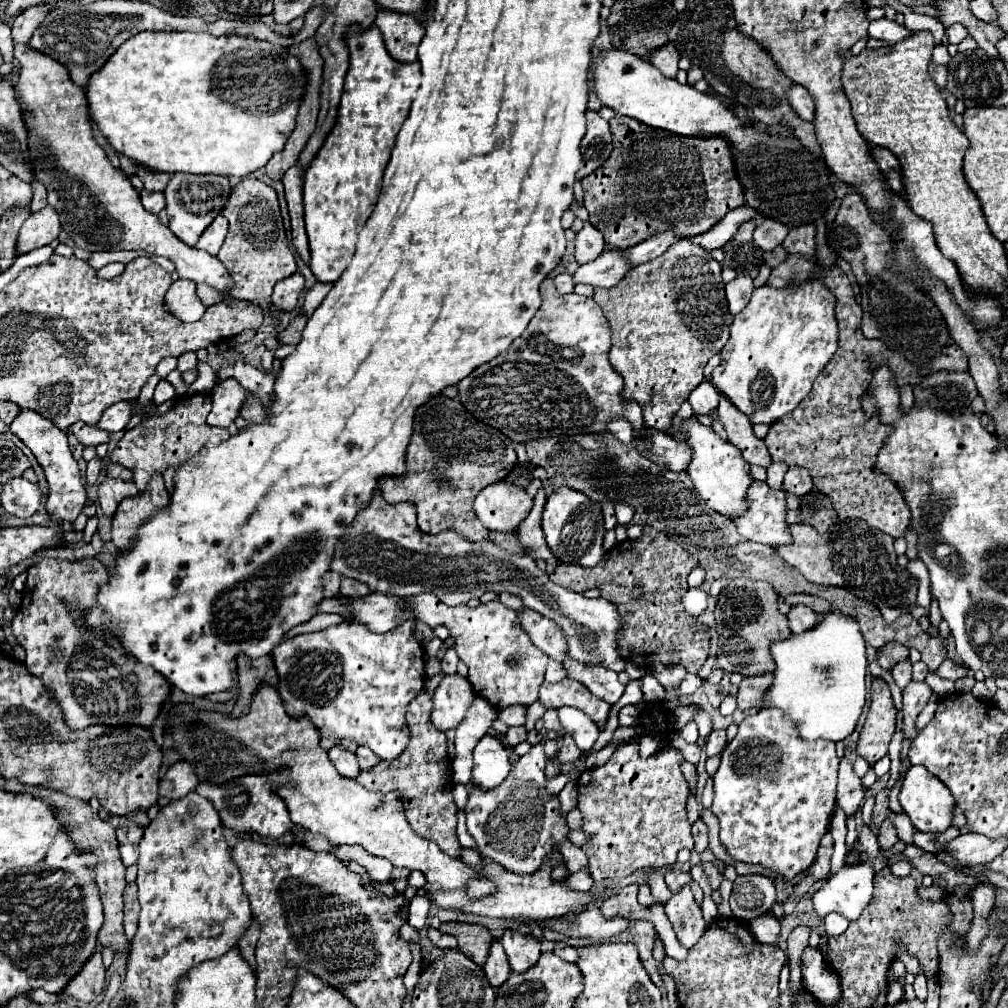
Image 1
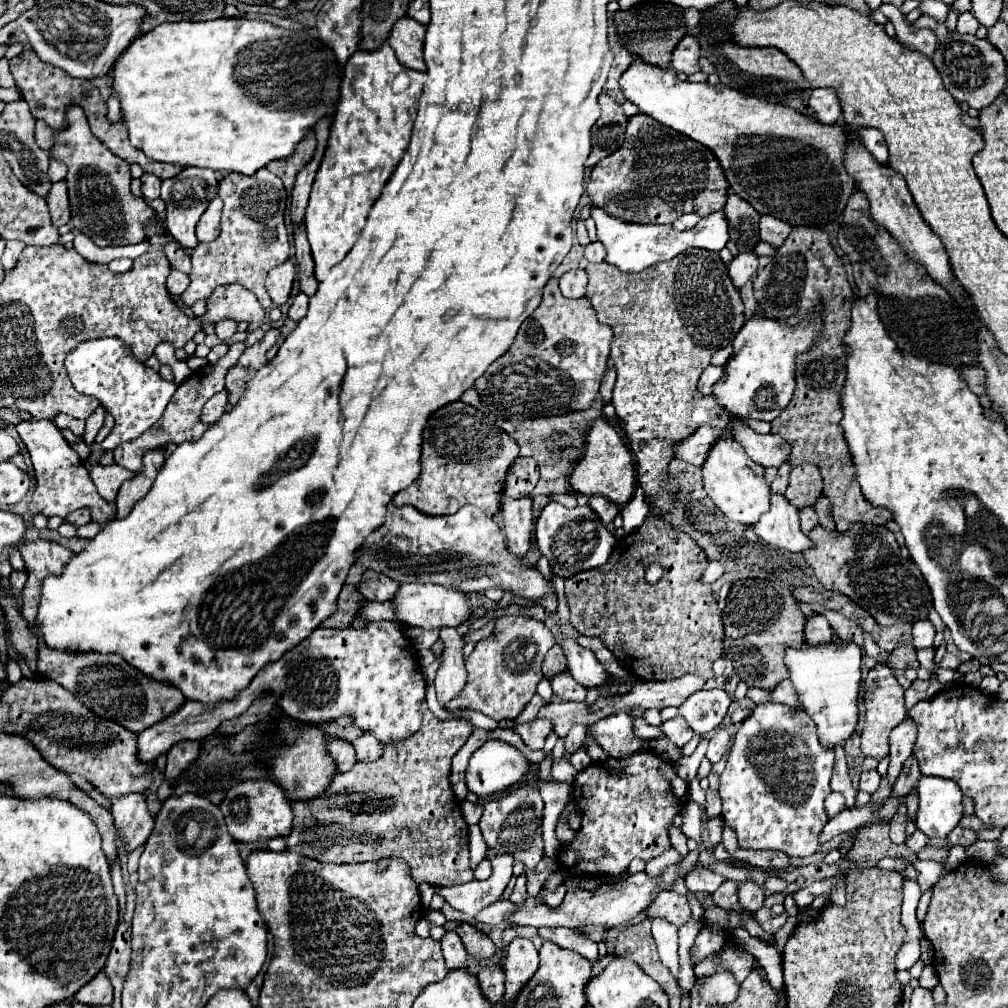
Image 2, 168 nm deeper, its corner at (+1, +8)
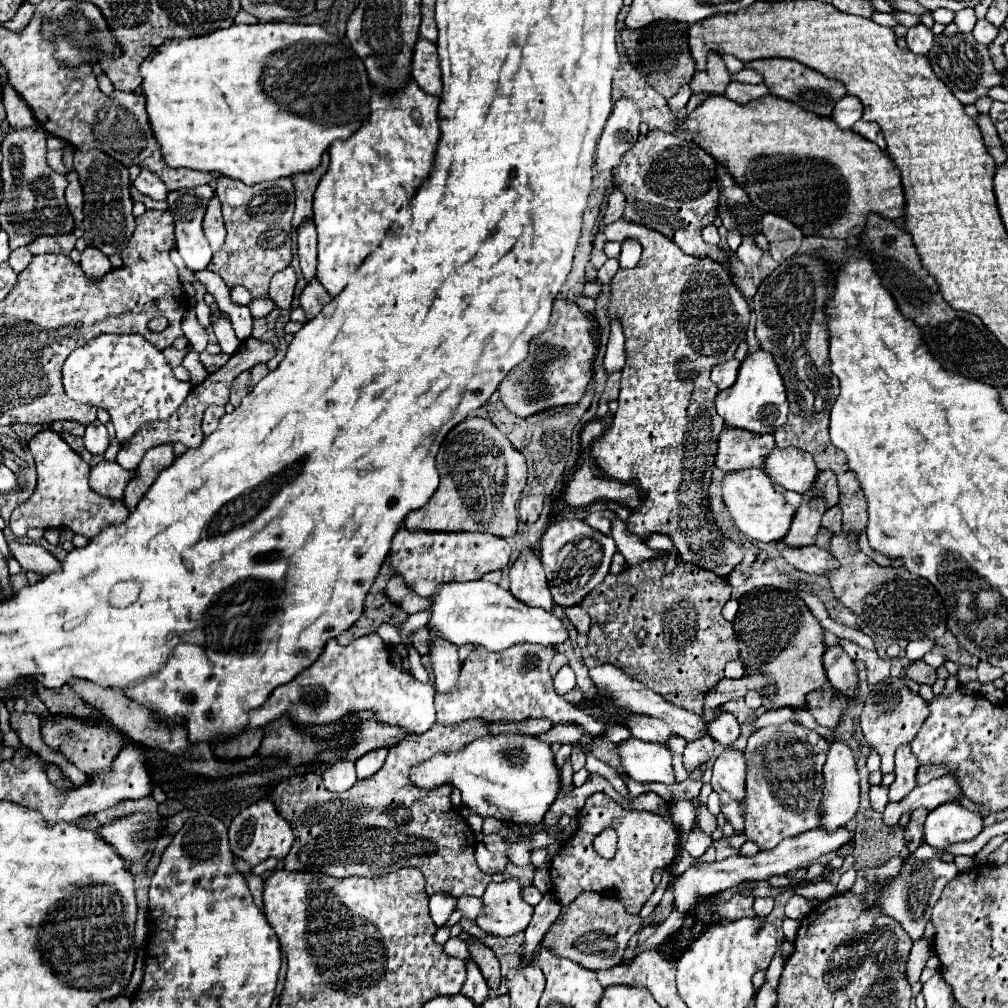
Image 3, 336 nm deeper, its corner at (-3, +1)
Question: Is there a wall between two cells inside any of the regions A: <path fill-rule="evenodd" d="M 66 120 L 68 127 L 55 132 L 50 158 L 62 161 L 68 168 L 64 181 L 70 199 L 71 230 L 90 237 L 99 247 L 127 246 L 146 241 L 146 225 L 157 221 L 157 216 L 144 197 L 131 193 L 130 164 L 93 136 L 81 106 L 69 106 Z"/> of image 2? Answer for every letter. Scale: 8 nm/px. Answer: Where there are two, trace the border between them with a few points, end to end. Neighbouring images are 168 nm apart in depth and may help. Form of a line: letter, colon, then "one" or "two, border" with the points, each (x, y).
A: one

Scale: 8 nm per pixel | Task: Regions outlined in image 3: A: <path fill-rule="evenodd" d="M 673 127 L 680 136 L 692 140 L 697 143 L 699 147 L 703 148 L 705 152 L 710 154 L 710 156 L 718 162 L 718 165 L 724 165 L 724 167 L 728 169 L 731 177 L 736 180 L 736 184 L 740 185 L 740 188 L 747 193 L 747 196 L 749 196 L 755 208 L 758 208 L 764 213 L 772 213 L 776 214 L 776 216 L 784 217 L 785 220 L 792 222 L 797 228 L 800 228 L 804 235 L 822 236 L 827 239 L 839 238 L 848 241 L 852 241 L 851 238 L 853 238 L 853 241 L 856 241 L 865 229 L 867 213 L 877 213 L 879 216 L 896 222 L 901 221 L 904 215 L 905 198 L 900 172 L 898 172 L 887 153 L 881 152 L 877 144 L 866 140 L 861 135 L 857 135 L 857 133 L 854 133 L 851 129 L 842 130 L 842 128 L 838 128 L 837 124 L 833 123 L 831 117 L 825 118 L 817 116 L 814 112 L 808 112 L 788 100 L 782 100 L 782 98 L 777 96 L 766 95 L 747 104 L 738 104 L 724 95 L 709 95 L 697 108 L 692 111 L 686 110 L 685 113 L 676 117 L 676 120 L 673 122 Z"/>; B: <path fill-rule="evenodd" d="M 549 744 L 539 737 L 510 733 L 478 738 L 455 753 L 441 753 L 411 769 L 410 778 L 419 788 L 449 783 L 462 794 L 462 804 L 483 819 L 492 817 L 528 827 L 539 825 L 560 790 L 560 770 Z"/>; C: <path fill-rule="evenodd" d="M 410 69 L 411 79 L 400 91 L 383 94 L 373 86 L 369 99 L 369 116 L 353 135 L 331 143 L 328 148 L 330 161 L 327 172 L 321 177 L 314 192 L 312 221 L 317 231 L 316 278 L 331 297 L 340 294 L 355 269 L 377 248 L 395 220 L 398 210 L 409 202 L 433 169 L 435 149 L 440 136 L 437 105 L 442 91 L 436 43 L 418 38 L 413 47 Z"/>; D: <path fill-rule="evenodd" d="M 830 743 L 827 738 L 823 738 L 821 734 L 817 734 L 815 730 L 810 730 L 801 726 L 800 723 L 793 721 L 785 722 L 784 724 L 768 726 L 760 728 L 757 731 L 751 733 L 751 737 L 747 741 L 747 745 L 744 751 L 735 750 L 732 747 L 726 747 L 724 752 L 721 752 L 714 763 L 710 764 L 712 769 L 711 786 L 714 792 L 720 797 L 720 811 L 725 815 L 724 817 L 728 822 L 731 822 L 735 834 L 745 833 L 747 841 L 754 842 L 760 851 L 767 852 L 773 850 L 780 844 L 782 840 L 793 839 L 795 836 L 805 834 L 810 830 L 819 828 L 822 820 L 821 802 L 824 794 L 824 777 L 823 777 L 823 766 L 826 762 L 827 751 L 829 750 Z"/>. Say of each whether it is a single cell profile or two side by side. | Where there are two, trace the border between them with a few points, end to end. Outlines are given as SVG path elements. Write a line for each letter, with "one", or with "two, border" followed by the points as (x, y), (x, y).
A: one
B: one
C: two, border (411, 79), (423, 90), (438, 96)
D: two, border (744, 751), (744, 796), (739, 802), (744, 831)

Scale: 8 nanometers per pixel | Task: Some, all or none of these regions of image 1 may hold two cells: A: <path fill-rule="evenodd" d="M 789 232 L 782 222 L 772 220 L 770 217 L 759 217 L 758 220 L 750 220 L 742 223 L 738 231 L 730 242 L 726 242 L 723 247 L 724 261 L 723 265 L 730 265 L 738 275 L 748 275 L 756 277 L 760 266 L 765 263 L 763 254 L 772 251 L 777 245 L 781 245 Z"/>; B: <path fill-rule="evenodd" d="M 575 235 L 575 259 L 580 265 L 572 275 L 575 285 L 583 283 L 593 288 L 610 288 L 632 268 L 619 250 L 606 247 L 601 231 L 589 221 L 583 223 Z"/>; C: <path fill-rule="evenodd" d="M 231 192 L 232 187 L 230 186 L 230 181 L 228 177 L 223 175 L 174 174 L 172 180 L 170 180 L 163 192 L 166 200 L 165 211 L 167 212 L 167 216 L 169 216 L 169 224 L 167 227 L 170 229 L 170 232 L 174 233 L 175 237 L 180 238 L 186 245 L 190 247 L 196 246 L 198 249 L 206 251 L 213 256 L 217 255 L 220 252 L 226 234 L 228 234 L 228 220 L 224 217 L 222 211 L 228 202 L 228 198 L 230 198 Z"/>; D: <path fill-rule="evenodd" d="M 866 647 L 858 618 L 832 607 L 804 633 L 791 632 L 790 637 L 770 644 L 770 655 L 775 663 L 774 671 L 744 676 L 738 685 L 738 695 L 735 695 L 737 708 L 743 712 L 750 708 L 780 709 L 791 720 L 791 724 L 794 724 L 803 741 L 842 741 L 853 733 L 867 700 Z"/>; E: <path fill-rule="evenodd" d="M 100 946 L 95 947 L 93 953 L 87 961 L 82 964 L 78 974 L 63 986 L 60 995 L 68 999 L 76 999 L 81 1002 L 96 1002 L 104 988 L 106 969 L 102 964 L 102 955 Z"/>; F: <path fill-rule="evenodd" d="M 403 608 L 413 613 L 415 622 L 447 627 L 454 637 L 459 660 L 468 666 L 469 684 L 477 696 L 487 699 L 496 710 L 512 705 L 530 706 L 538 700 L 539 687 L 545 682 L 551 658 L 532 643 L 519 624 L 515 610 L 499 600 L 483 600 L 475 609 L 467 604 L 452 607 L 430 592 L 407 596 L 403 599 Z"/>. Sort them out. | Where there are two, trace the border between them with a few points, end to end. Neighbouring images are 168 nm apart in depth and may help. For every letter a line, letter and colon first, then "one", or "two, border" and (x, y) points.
A: two, border (758, 220), (752, 231), (752, 237), (753, 242), (764, 252)
B: two, border (606, 247), (593, 260), (580, 265)
C: two, border (221, 214), (204, 230), (196, 245)
D: two, border (773, 672), (772, 679), (762, 694), (759, 703), (761, 707)
E: one
F: one

